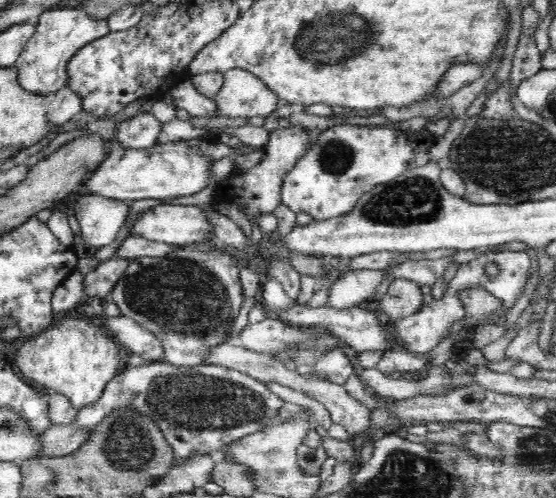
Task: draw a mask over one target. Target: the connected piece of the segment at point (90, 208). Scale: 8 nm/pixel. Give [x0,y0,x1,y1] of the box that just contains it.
[74,194,130,248]

